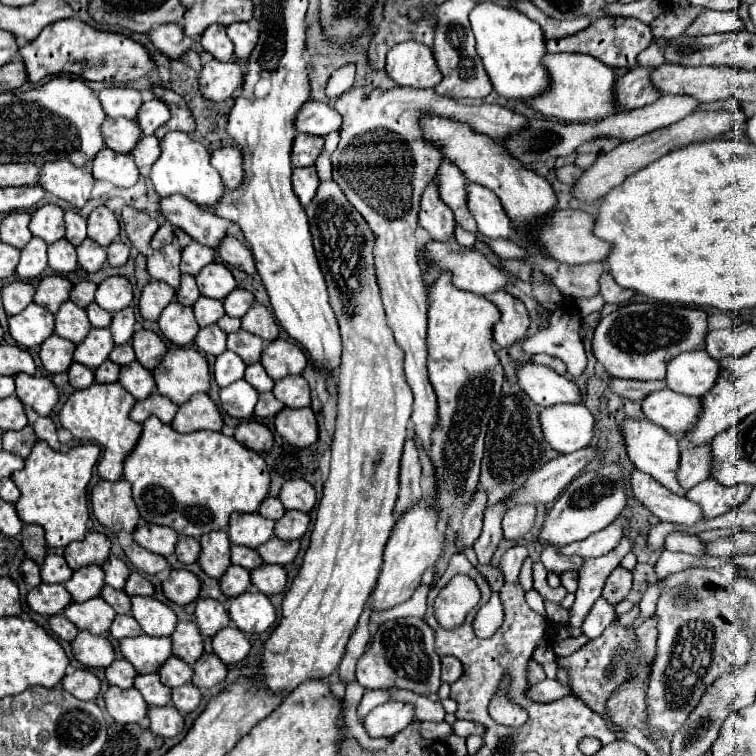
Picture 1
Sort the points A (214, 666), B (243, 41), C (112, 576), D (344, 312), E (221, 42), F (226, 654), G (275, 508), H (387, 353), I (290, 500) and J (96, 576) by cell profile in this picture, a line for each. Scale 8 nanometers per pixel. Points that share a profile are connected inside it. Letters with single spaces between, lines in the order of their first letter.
A
B
C
D H
E
F
G
I
J

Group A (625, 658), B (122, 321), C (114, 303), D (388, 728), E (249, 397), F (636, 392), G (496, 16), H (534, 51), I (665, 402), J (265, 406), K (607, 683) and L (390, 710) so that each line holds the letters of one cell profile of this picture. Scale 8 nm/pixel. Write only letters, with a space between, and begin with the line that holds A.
A K
B
C
D L
E
F
G H
I
J

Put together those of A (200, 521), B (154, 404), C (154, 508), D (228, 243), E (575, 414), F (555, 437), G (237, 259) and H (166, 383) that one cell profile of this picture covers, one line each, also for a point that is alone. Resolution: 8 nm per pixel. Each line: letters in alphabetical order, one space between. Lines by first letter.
A C
B
D G
E F
H

